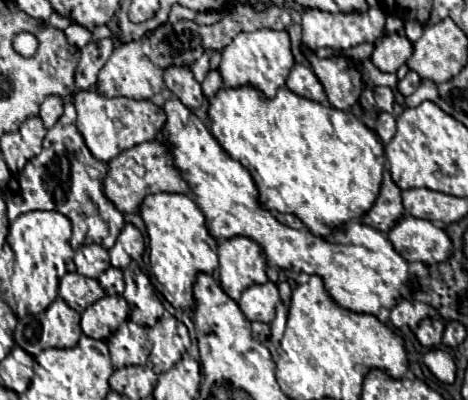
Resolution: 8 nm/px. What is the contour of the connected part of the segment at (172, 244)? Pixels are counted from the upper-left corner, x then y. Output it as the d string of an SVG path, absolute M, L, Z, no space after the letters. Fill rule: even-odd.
M149 194L139 206L149 236L151 272L161 284L161 294L175 308L193 308L193 282L197 272L213 274L217 268L217 242L205 228L205 216L185 194Z

